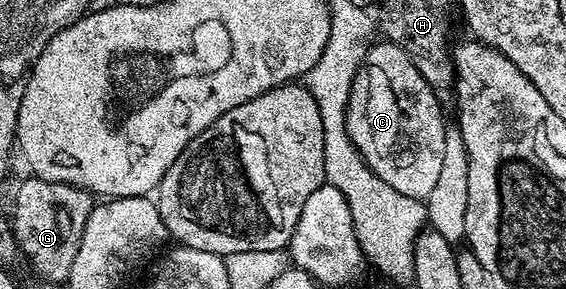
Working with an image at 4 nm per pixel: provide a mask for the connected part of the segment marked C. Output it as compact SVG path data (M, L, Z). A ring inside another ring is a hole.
M384 40L369 47L354 76L346 105L345 126L354 147L375 177L386 181L396 192L425 200L442 171L444 122L447 118L441 113L443 107L437 100L437 93L427 84L427 80L423 80L423 76L419 76L419 68L411 64L411 56L407 56L403 48Z

